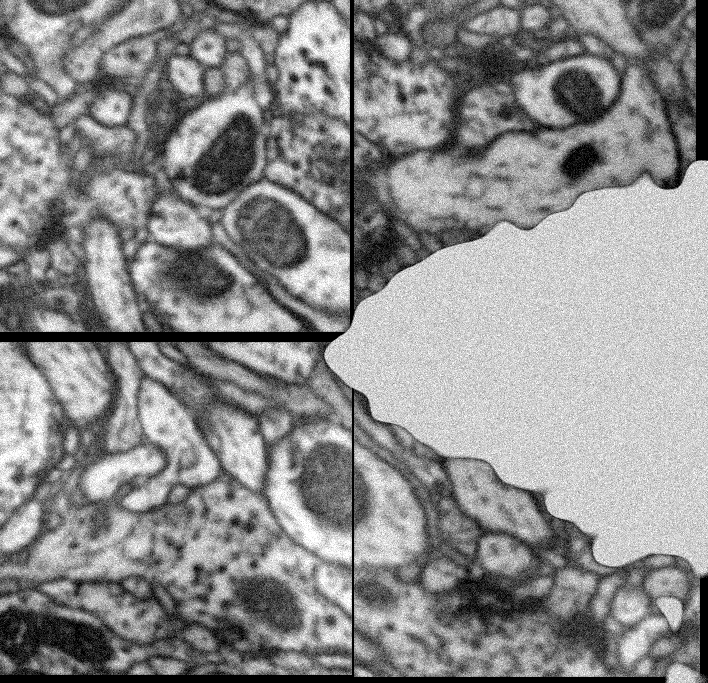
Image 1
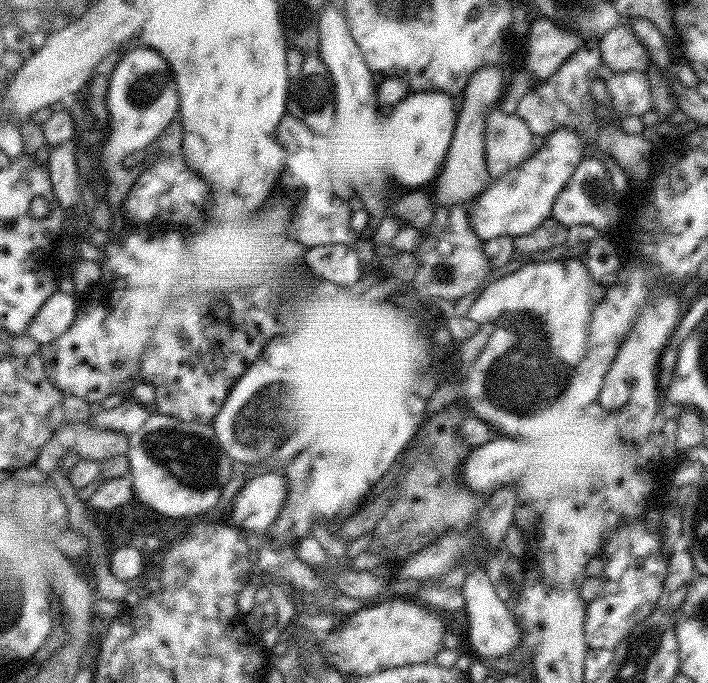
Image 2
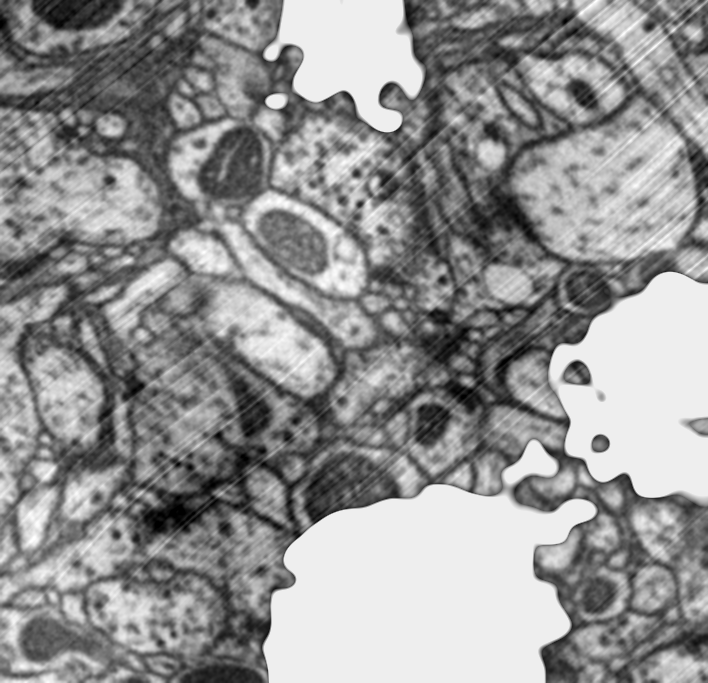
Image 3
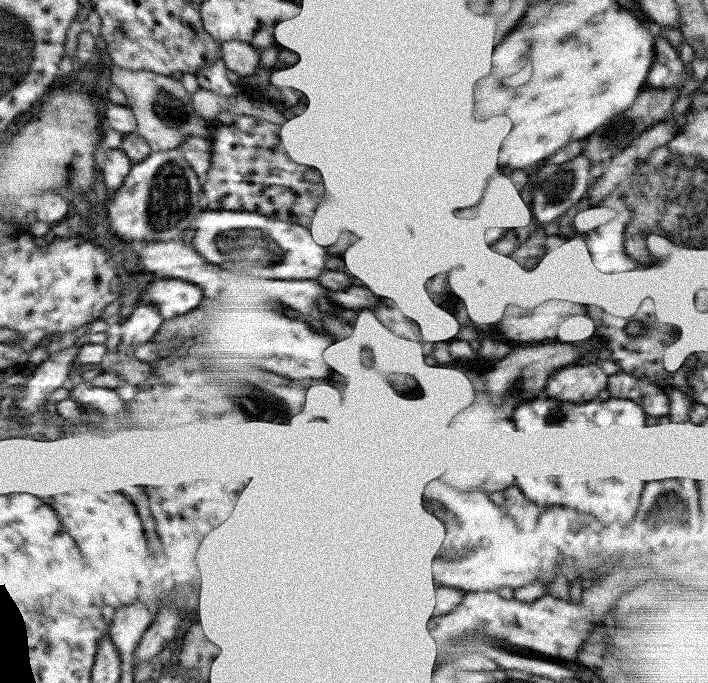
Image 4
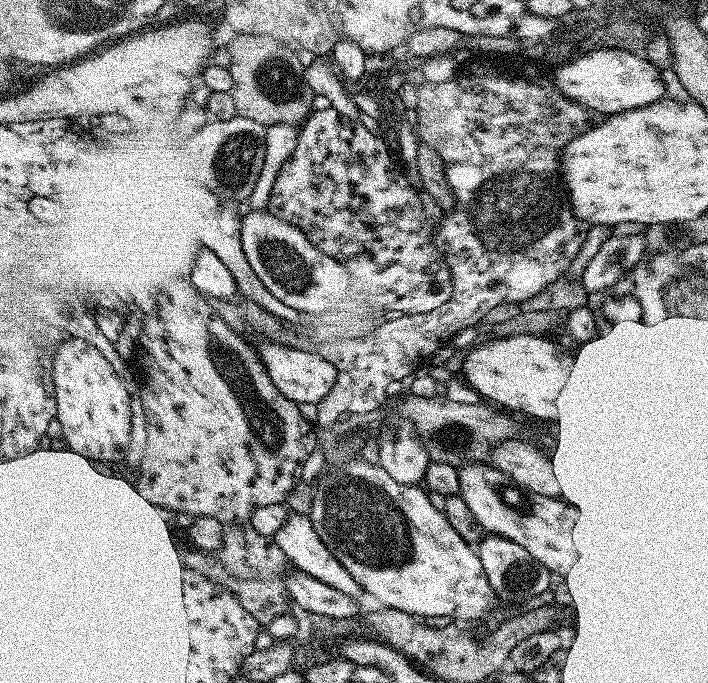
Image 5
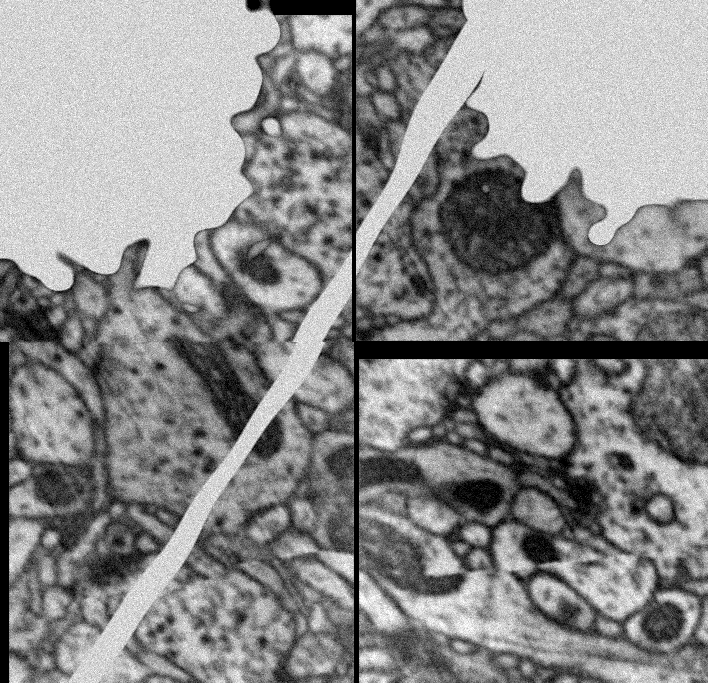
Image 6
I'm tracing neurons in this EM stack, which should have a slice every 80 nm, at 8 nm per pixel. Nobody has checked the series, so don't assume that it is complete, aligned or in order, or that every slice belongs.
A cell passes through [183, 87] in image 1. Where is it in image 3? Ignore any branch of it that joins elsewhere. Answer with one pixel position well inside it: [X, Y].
[184, 110]

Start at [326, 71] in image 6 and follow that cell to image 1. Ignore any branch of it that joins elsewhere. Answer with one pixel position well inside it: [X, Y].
[359, 25]

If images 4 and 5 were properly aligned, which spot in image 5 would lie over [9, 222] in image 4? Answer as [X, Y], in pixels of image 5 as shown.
[72, 120]

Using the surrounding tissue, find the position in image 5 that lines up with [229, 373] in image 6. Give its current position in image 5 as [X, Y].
[255, 386]

